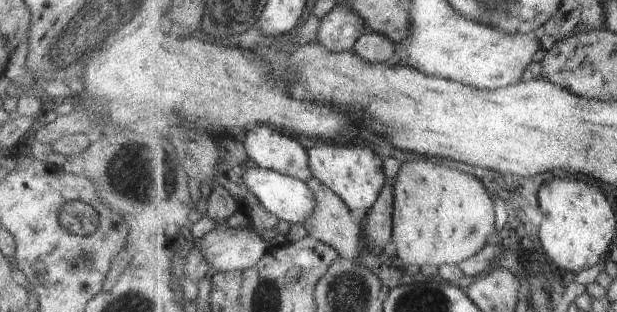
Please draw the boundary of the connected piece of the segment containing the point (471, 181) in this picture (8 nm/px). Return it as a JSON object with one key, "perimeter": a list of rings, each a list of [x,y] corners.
{"perimeter":[[[407,162],[395,184],[395,226],[394,236],[399,246],[399,256],[409,266],[445,266],[445,264],[461,265],[466,260],[477,256],[489,244],[489,238],[497,231],[497,214],[493,206],[493,198],[489,196],[483,182],[467,172],[457,168],[447,168],[433,162]]]}

